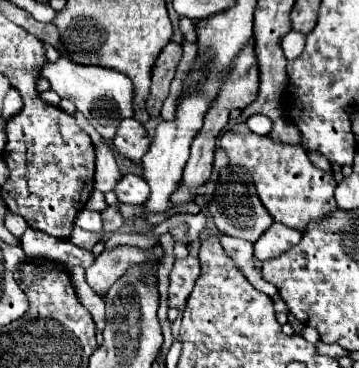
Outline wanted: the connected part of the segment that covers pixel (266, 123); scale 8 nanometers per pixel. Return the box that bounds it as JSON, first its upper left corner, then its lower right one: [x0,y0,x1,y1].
[246,115,272,135]

